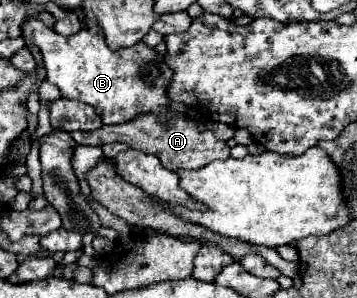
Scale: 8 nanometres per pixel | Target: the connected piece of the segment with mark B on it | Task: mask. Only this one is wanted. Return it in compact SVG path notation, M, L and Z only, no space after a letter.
M25 20L21 30L23 38L37 46L43 54L47 70L45 80L55 84L63 98L95 106L103 124L121 124L135 118L139 112L165 114L167 118L171 116L167 112L169 104L165 94L173 70L165 64L163 56L145 42L113 52L101 36L101 30L83 28L73 36L61 36L41 20Z

